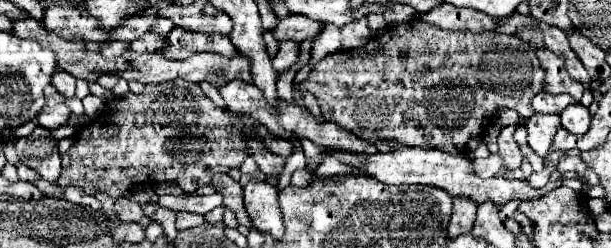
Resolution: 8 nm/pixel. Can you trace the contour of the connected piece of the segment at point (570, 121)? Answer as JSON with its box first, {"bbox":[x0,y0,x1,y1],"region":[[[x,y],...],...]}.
{"bbox":[560,103,592,135],"region":[[[574,103],[574,105],[566,107],[560,113],[560,117],[562,117],[562,127],[574,135],[584,135],[588,131],[590,119],[592,119],[588,107],[584,107],[582,103]]]}

